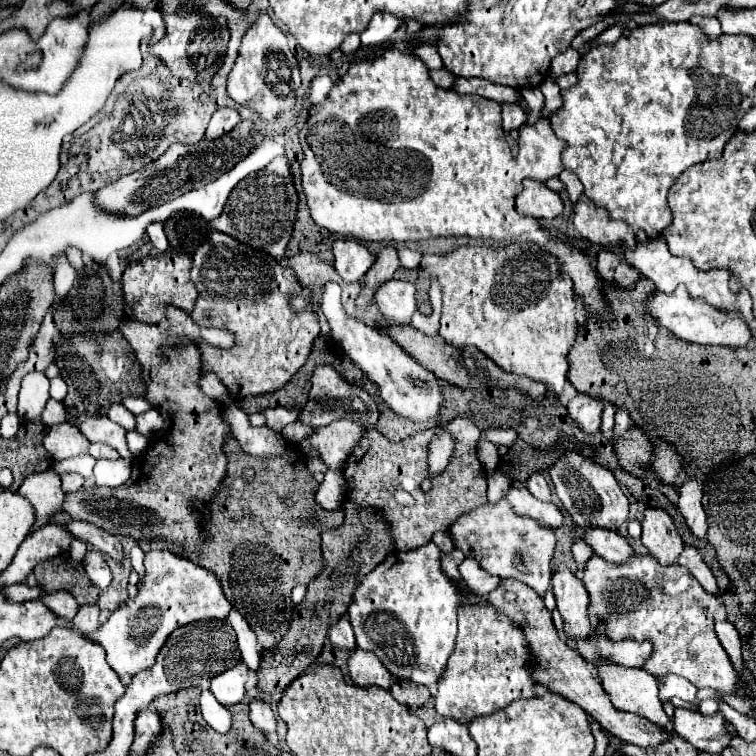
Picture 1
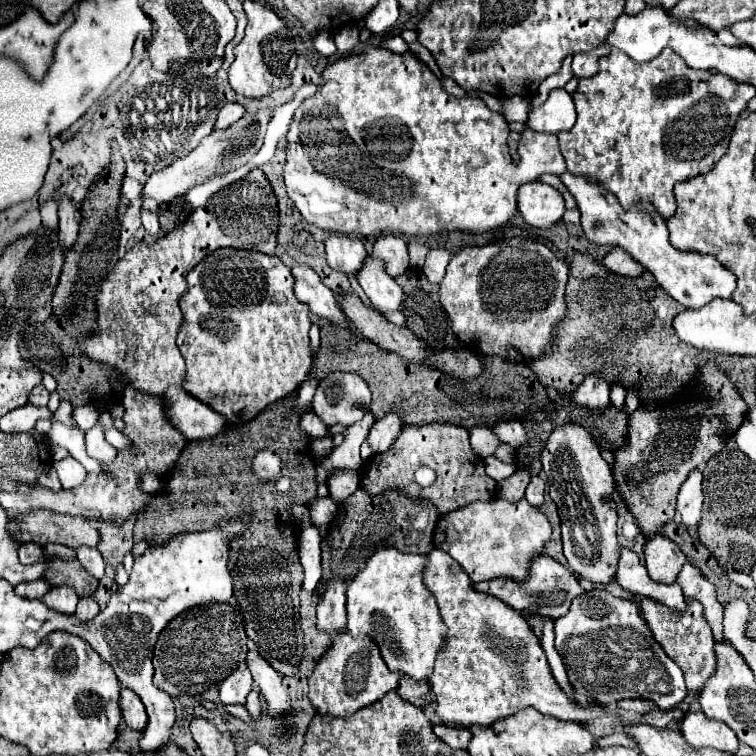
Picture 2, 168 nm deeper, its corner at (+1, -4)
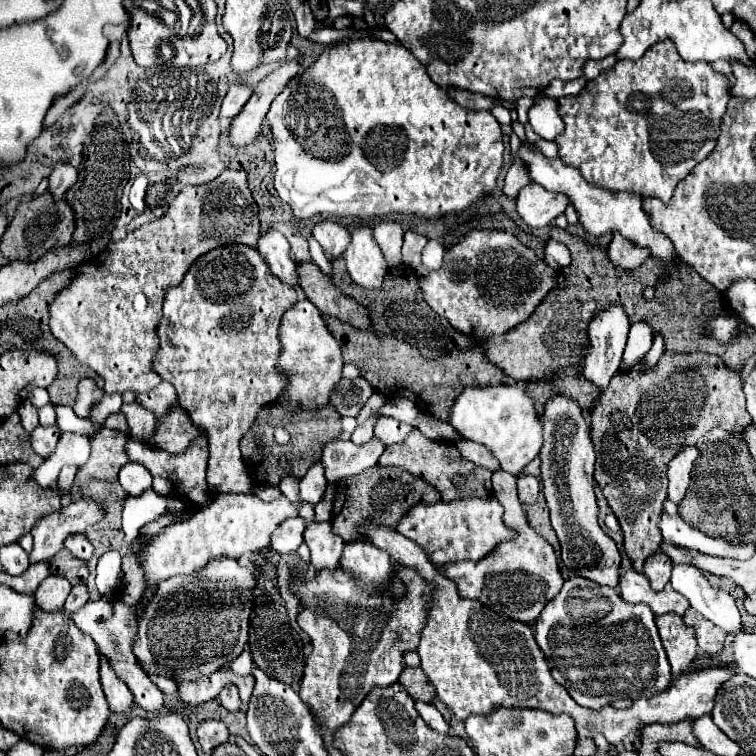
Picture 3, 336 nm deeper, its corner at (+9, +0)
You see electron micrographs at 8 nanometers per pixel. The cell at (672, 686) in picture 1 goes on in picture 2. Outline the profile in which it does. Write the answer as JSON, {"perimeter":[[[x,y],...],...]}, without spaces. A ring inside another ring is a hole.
{"perimeter":[[[596,587],[592,593],[576,597],[570,611],[554,621],[554,645],[574,691],[606,709],[616,707],[622,699],[648,699],[662,709],[676,707],[686,697],[684,675],[654,641],[638,605],[606,591],[606,621],[602,621],[602,601],[604,589]],[[602,629],[642,629],[642,633],[602,633]]]}

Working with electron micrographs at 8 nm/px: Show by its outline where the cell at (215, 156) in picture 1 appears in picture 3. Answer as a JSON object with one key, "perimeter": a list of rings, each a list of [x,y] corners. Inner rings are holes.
{"perimeter":[[[288,61],[278,71],[270,73],[266,79],[258,83],[248,103],[230,123],[228,139],[234,147],[246,147],[260,135],[260,127],[270,109],[270,103],[276,99],[276,95],[282,93],[288,81],[298,75],[298,71],[300,71],[300,65],[296,61]]]}

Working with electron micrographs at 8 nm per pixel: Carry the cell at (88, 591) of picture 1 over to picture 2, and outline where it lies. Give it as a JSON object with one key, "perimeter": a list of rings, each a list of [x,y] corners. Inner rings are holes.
{"perimeter":[[[52,557],[48,563],[48,569],[44,573],[44,579],[52,587],[66,583],[66,585],[74,587],[80,597],[90,597],[98,587],[98,579],[90,577],[90,573],[86,573],[76,559],[66,561],[60,557]]]}

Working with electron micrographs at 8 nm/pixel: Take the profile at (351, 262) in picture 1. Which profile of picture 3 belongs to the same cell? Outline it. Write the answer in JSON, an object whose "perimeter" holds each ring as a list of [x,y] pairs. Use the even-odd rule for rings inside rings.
{"perimeter":[[[322,221],[314,227],[312,231],[314,239],[322,245],[324,253],[330,259],[338,259],[344,255],[344,251],[350,245],[350,231],[346,227],[342,227],[336,221]]]}

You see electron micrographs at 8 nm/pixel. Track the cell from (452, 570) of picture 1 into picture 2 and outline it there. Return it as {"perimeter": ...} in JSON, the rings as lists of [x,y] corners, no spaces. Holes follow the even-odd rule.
{"perimeter":[[[434,549],[428,553],[430,561],[422,571],[424,585],[436,597],[442,621],[446,625],[446,647],[438,653],[434,673],[430,677],[430,687],[438,703],[438,717],[444,723],[454,725],[492,725],[494,721],[508,717],[524,707],[534,707],[540,713],[578,721],[584,725],[592,737],[594,745],[600,737],[624,731],[626,725],[652,725],[656,729],[666,729],[670,723],[680,723],[684,711],[660,709],[642,715],[624,709],[604,709],[598,703],[580,705],[570,699],[556,683],[550,665],[546,661],[540,639],[532,633],[526,619],[510,609],[506,603],[492,595],[474,591],[472,581],[460,569],[460,565],[448,557],[444,551]]]}

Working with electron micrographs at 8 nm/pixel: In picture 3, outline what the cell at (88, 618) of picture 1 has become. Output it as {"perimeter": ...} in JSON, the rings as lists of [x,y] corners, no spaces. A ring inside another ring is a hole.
{"perimeter":[[[82,583],[82,585],[72,587],[72,591],[70,591],[68,599],[66,599],[64,609],[66,609],[68,613],[74,613],[74,611],[78,611],[80,607],[84,607],[86,603],[88,603],[88,589],[86,589],[86,585]]]}

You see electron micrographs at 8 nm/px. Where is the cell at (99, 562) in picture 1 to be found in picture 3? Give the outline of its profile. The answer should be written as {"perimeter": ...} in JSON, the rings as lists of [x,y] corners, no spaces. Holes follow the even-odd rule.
{"perimeter":[[[74,535],[74,537],[68,537],[66,541],[64,541],[64,547],[74,555],[74,557],[78,557],[78,559],[82,559],[82,561],[90,561],[90,557],[92,557],[92,553],[94,553],[94,549],[92,549],[92,543],[84,537],[84,535]]]}

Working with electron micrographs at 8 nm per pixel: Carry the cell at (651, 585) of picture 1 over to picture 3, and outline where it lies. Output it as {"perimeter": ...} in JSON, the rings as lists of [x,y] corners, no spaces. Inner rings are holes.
{"perimeter":[[[674,613],[658,615],[656,627],[666,649],[668,661],[672,665],[672,677],[678,679],[692,667],[692,661],[698,655],[696,631],[692,627],[686,627],[682,617]]]}

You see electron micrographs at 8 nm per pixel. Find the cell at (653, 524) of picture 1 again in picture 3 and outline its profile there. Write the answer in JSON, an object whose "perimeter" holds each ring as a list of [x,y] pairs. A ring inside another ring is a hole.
{"perimeter":[[[664,551],[652,553],[644,563],[644,575],[648,577],[652,589],[664,589],[664,585],[670,581],[670,573],[672,563]]]}

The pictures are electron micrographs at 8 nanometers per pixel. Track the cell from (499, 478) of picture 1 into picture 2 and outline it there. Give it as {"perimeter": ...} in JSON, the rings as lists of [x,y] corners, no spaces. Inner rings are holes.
{"perimeter":[[[516,469],[516,473],[512,477],[498,483],[500,497],[516,503],[518,499],[524,497],[524,491],[526,491],[528,483],[530,483],[530,473],[526,469]]]}

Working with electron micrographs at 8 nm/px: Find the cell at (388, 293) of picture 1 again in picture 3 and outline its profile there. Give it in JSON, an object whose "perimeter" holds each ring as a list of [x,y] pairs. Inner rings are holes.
{"perimeter":[[[358,225],[352,231],[352,243],[344,253],[346,271],[352,281],[364,289],[380,289],[386,275],[386,259],[378,249],[370,227]]]}

